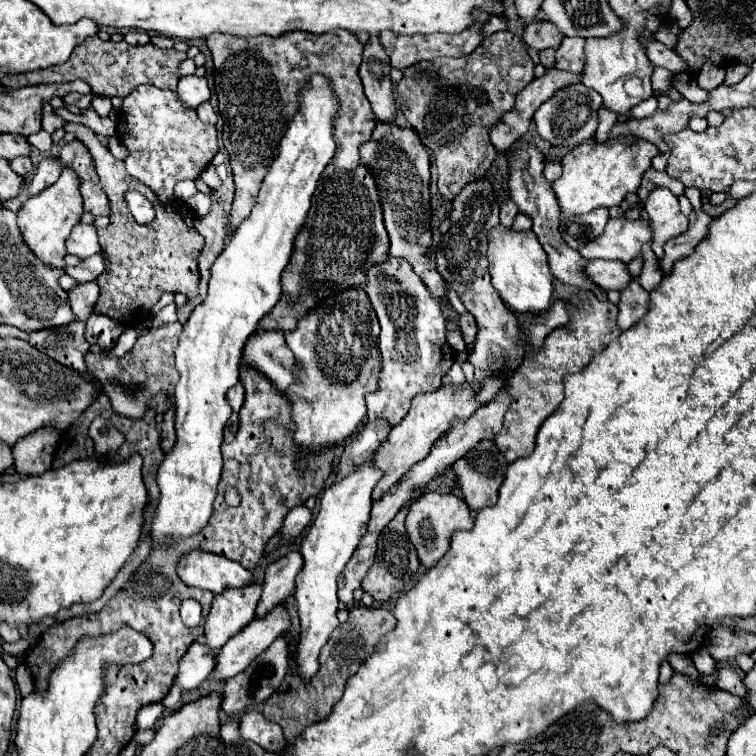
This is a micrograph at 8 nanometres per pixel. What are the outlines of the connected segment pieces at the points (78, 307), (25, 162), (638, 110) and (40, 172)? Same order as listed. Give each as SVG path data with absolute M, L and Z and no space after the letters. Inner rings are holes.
M95 282L77 284L73 290L69 290L69 304L77 320L87 320L93 312L93 306L99 298L99 286Z
M19 156L11 162L11 168L19 174L19 176L29 176L33 172L33 164L29 160L29 156Z
M651 96L649 100L645 100L645 102L631 108L631 116L637 118L637 120L649 118L649 116L653 116L653 112L657 112L657 98L655 96Z
M45 158L45 160L41 160L39 166L35 168L35 174L27 182L29 196L41 194L45 188L49 188L53 182L57 182L59 174L61 174L61 166L57 164L57 158Z

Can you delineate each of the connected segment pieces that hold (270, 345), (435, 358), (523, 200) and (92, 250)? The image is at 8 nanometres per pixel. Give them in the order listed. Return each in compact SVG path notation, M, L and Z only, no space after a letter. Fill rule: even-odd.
M257 330L251 334L243 348L243 364L263 374L277 392L285 392L293 382L293 354L285 344L283 332Z
M395 256L367 268L365 292L381 324L379 350L383 360L379 392L367 396L367 418L383 418L395 426L409 412L413 396L439 388L453 364L453 350L447 342L447 316L443 312L445 300L433 298L411 264ZM445 358L451 358L451 362L445 362Z
M519 142L513 148L513 154L509 156L509 174L511 174L509 176L509 194L511 194L511 200L517 204L519 212L527 214L533 220L533 232L549 256L549 268L551 268L553 276L557 280L561 280L563 284L593 290L599 298L607 298L605 292L593 288L593 284L589 284L589 280L585 280L585 276L581 276L581 268L585 268L585 258L577 250L569 248L565 244L565 240L561 238L561 232L559 232L559 214L561 212L559 212L557 198L553 196L553 190L549 188L549 182L543 178L543 166L545 166L545 154L533 142Z
M77 224L71 230L71 236L65 242L67 254L79 256L79 258L87 258L99 252L99 242L97 242L97 234L95 228L89 224Z

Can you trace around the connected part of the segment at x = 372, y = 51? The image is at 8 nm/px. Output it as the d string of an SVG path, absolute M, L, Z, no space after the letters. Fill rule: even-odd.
M371 34L369 42L365 44L359 76L363 80L365 96L371 102L375 118L381 122L395 120L395 94L389 72L389 56L379 42L379 34Z

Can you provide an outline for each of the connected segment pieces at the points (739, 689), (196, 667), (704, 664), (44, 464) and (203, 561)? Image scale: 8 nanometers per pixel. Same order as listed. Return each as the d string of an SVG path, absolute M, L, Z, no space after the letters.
M721 668L717 672L717 682L715 682L717 688L725 690L725 692L731 692L735 696L747 696L747 688L743 684L743 678L733 670L733 668Z
M193 644L189 652L179 660L179 672L177 672L177 684L183 690L193 690L197 688L209 674L213 672L213 658L215 654L209 652L203 644Z
M699 648L697 652L693 652L693 662L697 666L697 670L701 674L715 674L717 672L717 666L715 666L715 660L711 658L711 654L707 652L707 648Z
M43 428L41 432L33 432L33 436L21 438L13 446L15 472L27 476L39 476L51 468L51 460L55 454L59 434L53 428Z
M189 552L181 558L177 566L179 578L215 594L221 594L225 588L241 588L253 582L253 572L243 568L237 562L229 562L225 556L209 554L209 552Z

